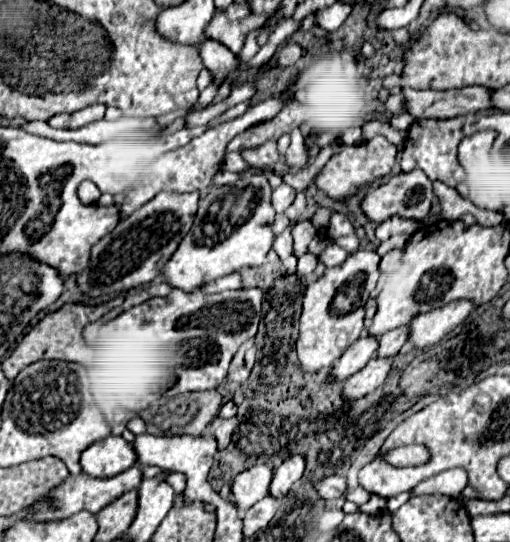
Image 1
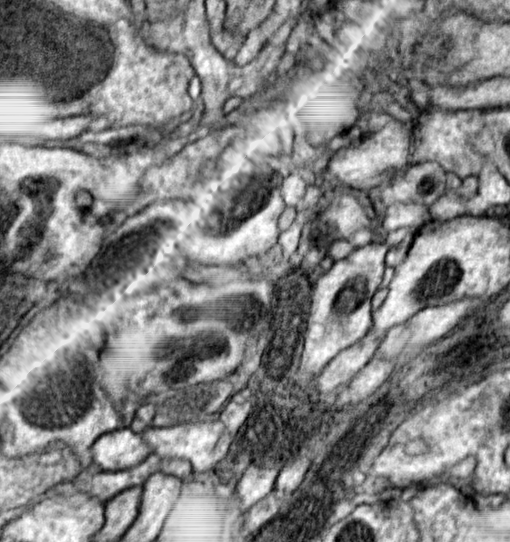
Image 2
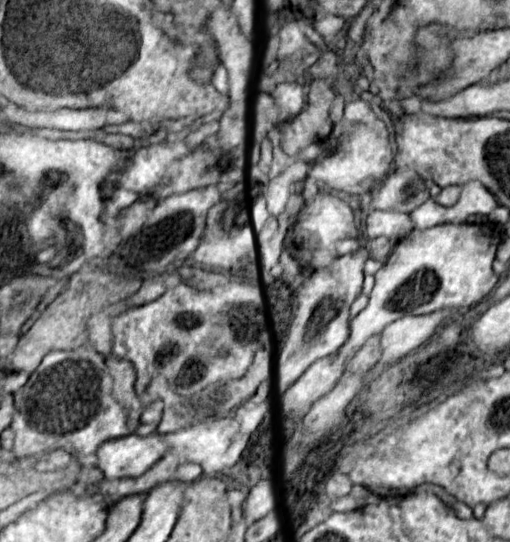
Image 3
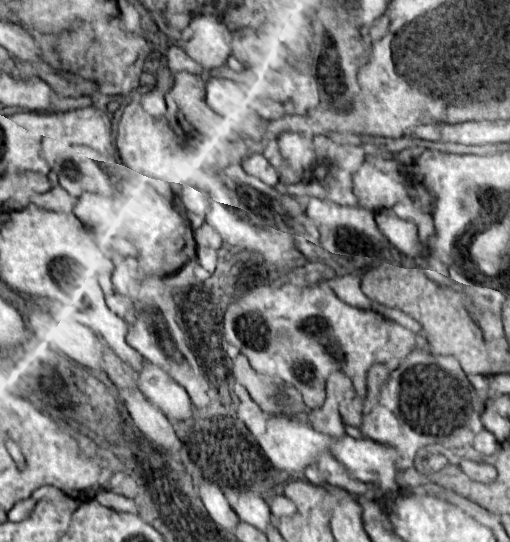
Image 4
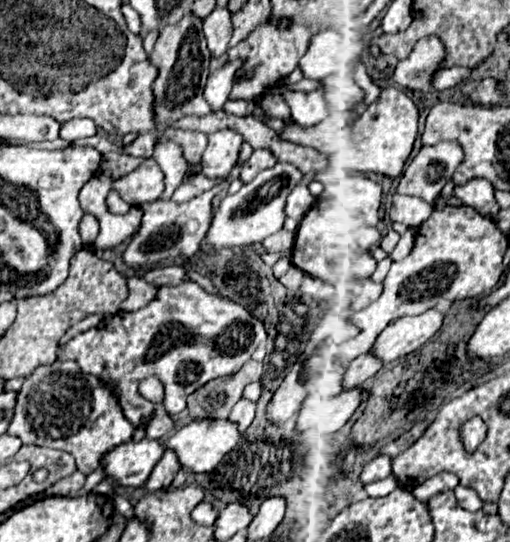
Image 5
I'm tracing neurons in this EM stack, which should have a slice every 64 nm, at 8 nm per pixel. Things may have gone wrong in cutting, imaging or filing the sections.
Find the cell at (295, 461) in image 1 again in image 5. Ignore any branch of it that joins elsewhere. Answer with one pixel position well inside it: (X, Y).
(272, 512)

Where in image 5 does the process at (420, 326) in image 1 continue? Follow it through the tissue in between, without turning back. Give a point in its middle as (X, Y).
(408, 335)

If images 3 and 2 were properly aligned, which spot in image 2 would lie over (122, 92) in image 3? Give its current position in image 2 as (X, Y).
(100, 100)

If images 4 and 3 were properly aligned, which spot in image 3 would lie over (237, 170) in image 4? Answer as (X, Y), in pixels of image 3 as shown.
(265, 159)

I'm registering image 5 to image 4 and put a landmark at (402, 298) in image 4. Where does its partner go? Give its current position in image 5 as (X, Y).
(86, 303)

